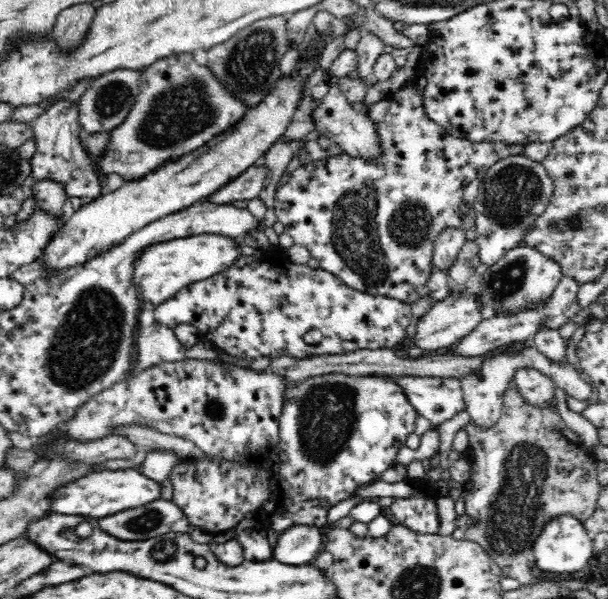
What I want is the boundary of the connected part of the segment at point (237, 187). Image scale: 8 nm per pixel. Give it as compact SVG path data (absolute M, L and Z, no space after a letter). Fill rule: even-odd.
M254 164L240 173L240 176L234 177L234 180L226 182L216 192L212 192L208 198L200 200L200 203L208 201L218 205L230 205L236 200L252 200L260 194L266 174L268 174L266 165Z

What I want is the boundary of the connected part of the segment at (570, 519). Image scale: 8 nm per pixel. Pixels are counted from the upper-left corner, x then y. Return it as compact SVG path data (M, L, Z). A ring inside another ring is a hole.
M560 514L550 518L543 526L540 534L534 540L534 564L546 572L578 572L582 570L592 556L592 537L585 529L582 520L573 514Z

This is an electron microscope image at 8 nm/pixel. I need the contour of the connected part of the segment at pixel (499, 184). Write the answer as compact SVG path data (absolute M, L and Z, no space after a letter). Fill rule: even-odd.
M510 155L500 158L498 162L494 162L486 174L482 176L479 190L472 208L475 214L475 244L479 247L479 256L488 266L496 264L502 256L506 255L508 250L518 247L520 242L523 242L523 237L526 230L529 230L534 223L534 220L541 216L550 204L552 196L552 179L548 176L544 165L541 161L530 160L522 155Z

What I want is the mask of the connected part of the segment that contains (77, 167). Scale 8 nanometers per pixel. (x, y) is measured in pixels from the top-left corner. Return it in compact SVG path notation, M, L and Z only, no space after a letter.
M62 98L52 101L51 105L31 123L36 138L36 152L31 158L31 179L49 178L65 186L67 196L78 196L86 200L102 195L102 177L92 165L85 145L80 140L79 101Z

